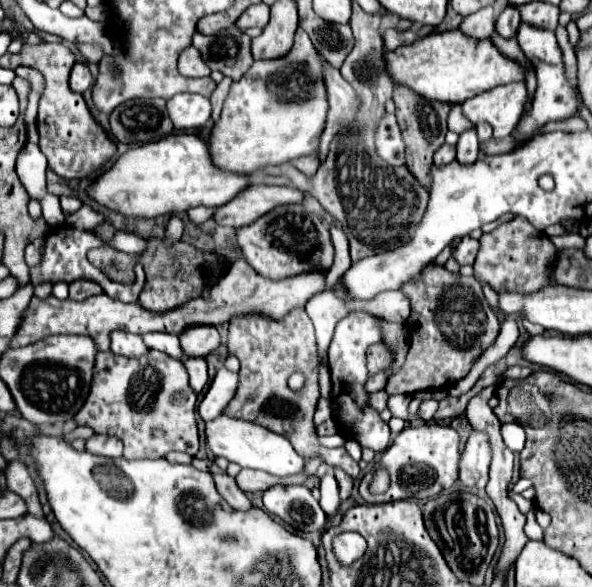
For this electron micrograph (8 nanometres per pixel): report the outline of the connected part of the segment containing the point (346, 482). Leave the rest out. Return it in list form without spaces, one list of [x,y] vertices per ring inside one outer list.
[[[335,467],[335,477],[339,483],[339,491],[341,491],[341,501],[349,499],[351,489],[353,489],[353,479],[349,475],[345,475],[345,471],[339,471],[339,467]]]

